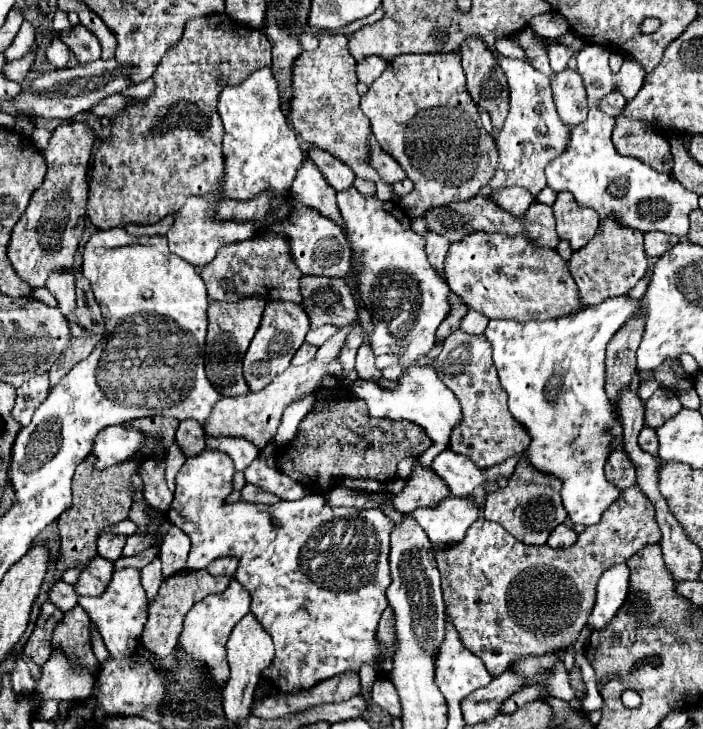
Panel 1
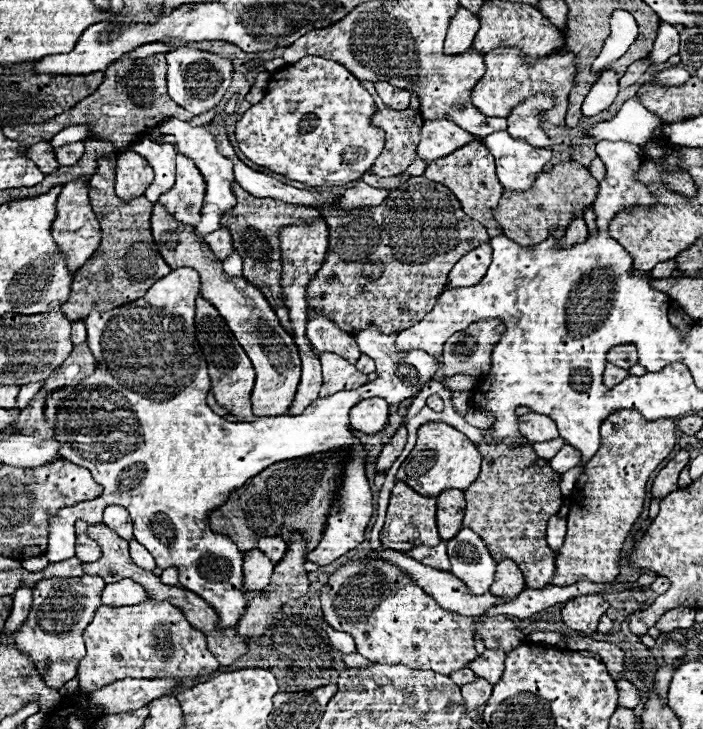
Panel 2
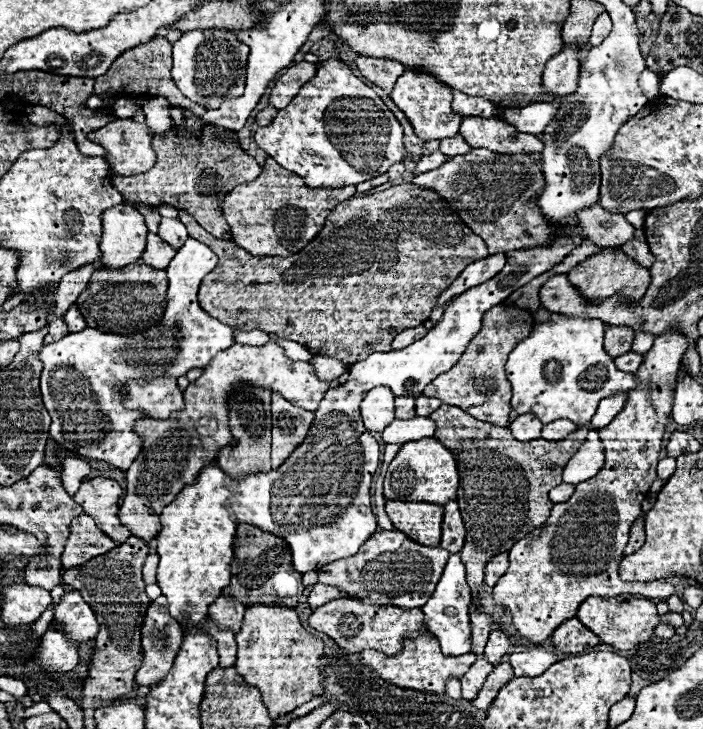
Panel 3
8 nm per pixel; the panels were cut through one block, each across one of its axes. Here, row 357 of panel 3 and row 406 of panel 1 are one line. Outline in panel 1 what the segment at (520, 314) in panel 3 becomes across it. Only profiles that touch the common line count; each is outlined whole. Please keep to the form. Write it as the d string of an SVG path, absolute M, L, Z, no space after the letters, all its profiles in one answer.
M462 330L452 332L442 344L442 352L434 362L434 370L440 380L456 394L464 412L464 420L452 430L448 446L450 450L470 456L480 468L502 464L508 458L520 456L528 450L530 434L508 412L506 392L500 386L492 362L492 348L484 334L468 334Z

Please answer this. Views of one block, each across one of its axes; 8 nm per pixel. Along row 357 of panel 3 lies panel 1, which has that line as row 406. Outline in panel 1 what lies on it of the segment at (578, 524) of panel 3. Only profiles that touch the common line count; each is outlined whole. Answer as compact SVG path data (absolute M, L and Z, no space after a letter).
M658 388L654 392L654 396L644 402L644 410L646 410L646 424L654 430L658 430L666 420L670 420L672 416L676 416L682 410L680 400L674 396L672 390L668 388Z

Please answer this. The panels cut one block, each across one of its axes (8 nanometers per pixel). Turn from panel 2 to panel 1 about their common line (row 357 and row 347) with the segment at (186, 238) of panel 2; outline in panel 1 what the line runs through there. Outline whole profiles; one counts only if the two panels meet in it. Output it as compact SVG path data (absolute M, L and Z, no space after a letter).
M268 300L264 308L264 316L258 332L254 334L250 348L244 356L244 380L252 392L268 386L278 374L282 374L288 366L296 350L304 344L304 336L308 332L308 316L296 304L288 300Z

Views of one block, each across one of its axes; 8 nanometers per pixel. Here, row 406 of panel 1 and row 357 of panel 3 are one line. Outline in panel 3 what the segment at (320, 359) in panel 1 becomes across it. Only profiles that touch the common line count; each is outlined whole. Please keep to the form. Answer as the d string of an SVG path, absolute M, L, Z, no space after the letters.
M276 342L266 346L234 344L216 354L216 358L204 366L202 376L188 384L184 392L184 410L174 412L168 420L142 418L132 428L140 434L142 450L136 462L126 470L126 494L120 506L120 520L134 536L146 542L154 540L162 530L162 508L168 506L184 486L196 480L202 468L214 464L216 454L232 440L228 428L228 396L236 390L236 386L260 386L278 392L294 406L312 412L318 408L324 392L328 390L328 382L318 380L308 362L288 360Z

